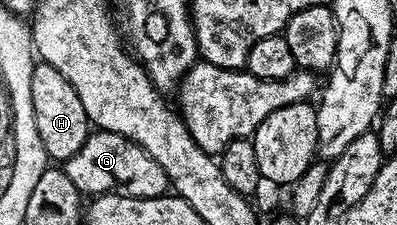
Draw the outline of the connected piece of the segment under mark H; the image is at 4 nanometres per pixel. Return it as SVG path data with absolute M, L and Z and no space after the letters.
M40 62L32 70L30 98L34 102L34 122L38 126L42 146L46 146L49 161L63 162L78 154L88 137L90 121L82 106L82 98L78 98L74 86L62 78L55 66Z

